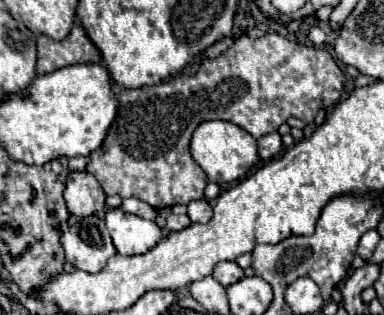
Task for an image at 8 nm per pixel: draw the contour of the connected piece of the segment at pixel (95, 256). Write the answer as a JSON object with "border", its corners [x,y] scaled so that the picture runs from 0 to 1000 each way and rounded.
{"border":[[[253,683],[221,689],[211,708],[180,721],[159,752],[159,778],[174,829],[227,867],[258,867],[273,829],[305,803],[273,702]]]}

